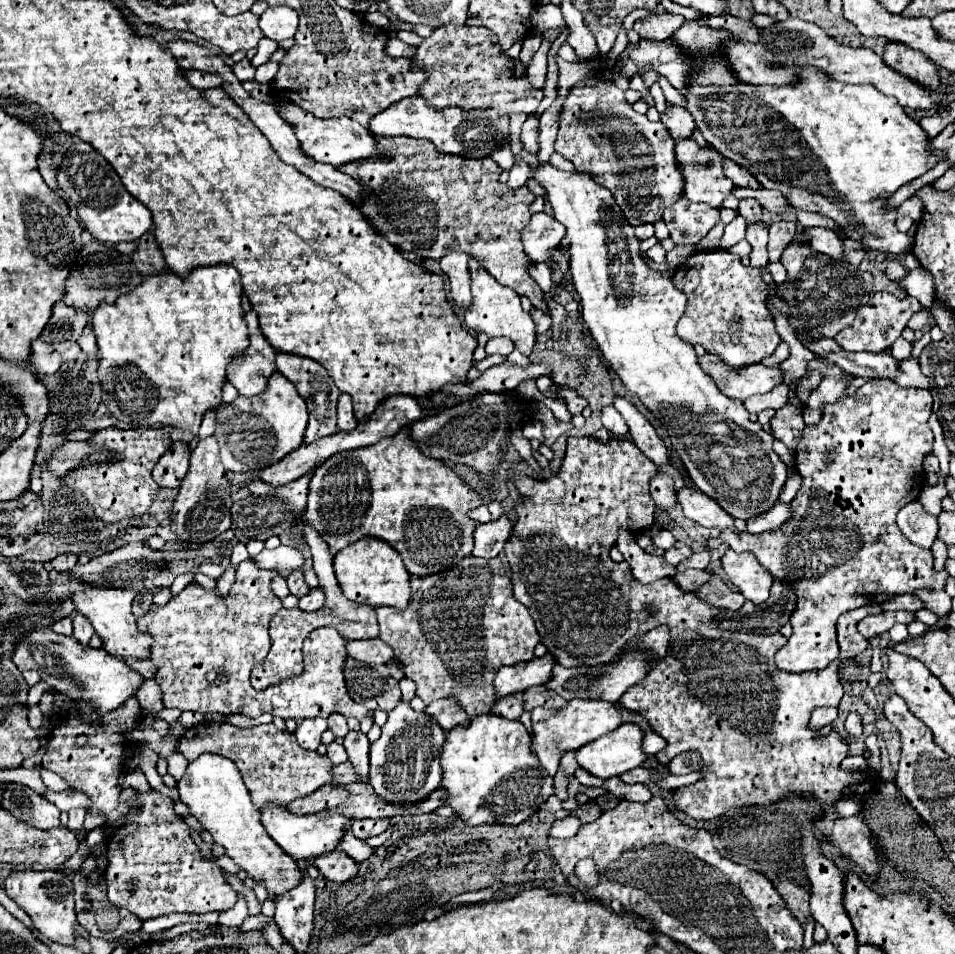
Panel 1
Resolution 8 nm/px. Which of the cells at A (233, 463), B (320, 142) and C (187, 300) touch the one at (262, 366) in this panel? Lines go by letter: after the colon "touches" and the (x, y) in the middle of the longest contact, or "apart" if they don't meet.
A: touches (259, 392)
B: apart
C: touches (241, 350)

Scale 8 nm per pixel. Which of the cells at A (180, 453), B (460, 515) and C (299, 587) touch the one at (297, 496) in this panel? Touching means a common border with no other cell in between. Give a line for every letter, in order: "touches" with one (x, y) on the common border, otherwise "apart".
A: apart
B: touches (307, 496)
C: apart

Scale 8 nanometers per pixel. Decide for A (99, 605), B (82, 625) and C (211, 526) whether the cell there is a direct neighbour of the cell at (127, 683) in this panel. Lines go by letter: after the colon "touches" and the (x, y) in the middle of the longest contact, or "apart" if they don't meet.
A: touches (111, 653)
B: touches (79, 642)
C: apart

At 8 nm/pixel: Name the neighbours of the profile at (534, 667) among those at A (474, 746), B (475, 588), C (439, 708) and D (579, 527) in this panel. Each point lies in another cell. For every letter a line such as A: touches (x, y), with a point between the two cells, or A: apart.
A: apart
B: touches (505, 666)
C: apart
D: touches (553, 657)

